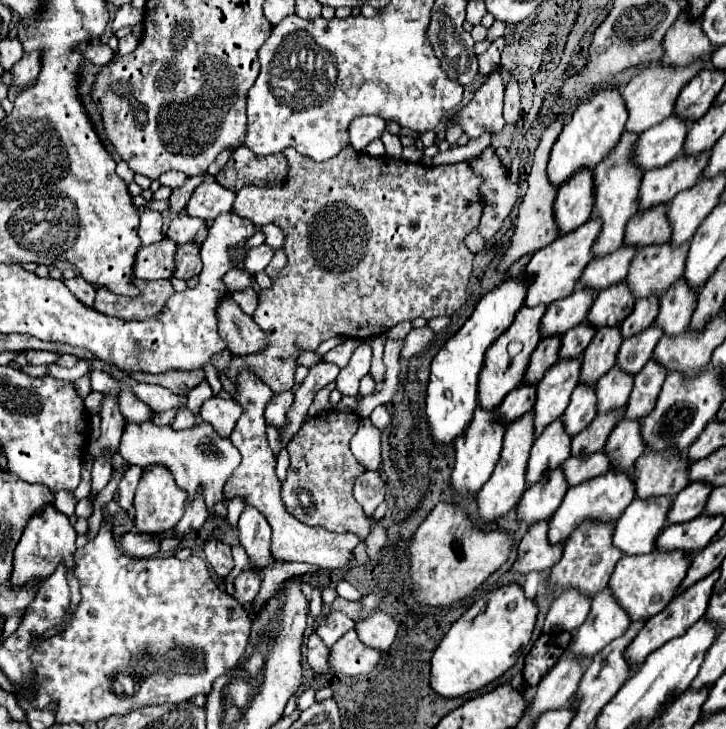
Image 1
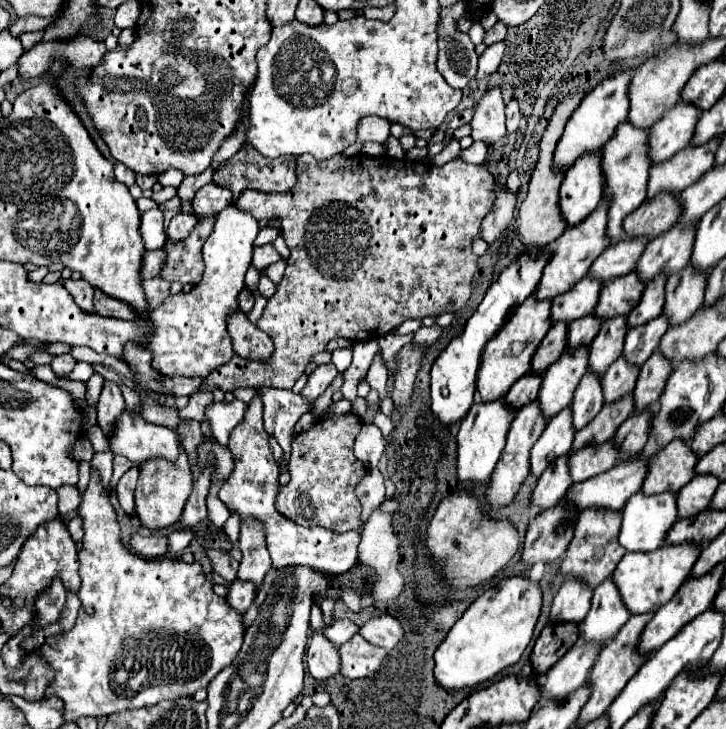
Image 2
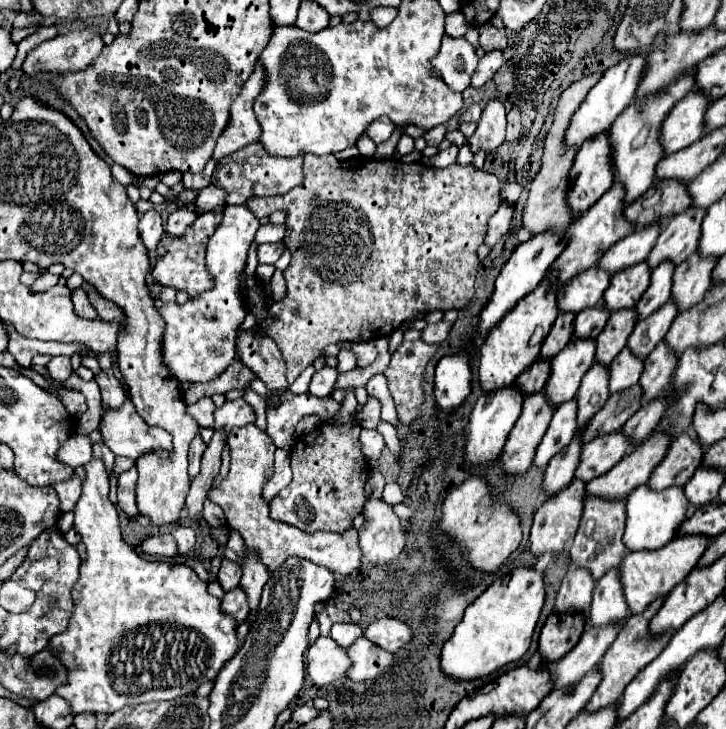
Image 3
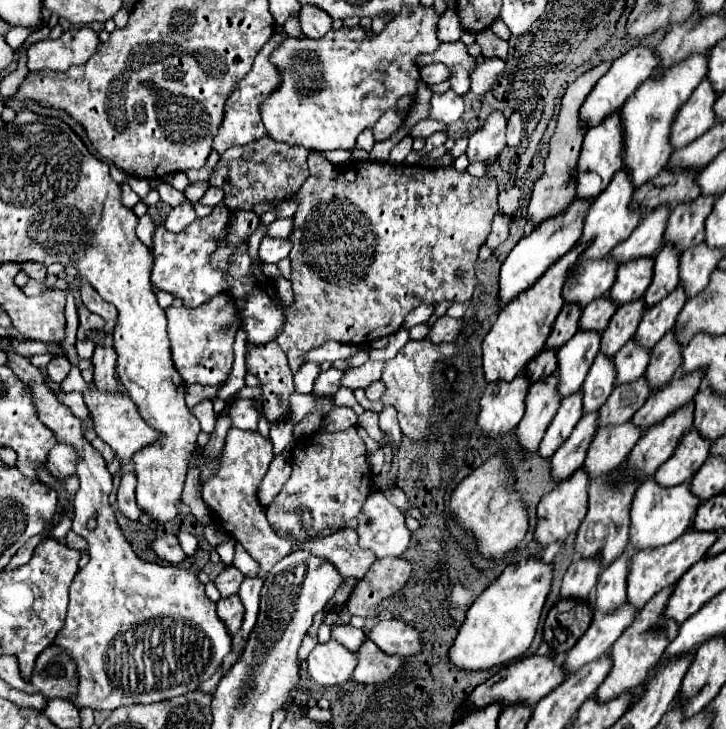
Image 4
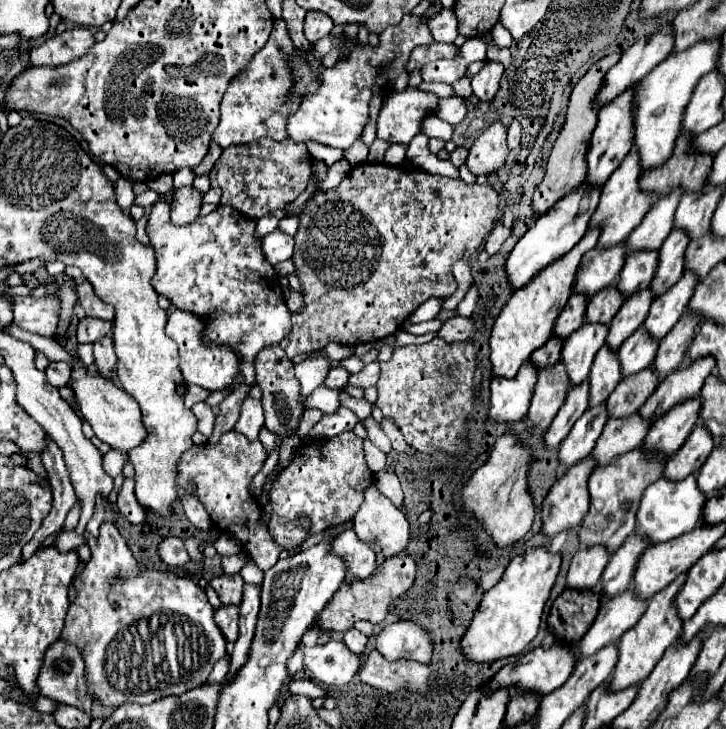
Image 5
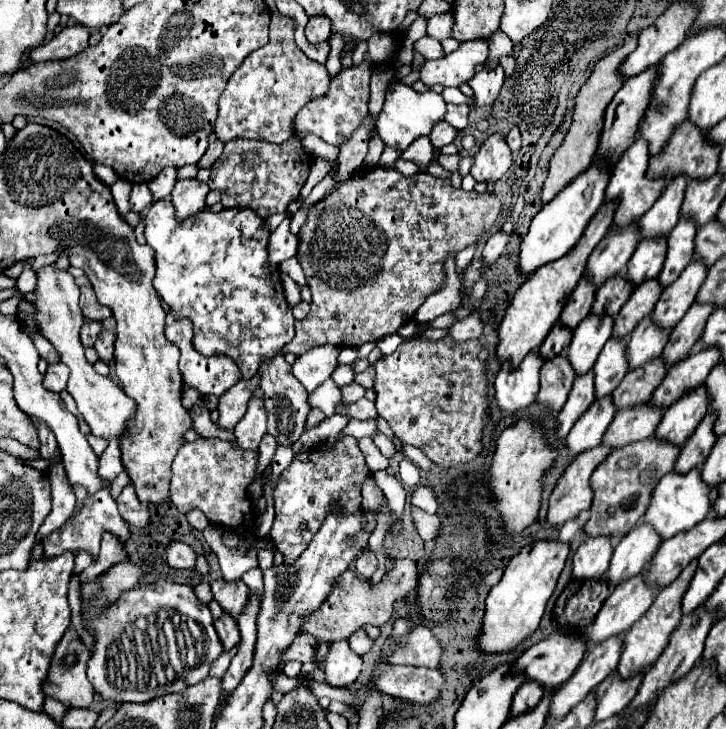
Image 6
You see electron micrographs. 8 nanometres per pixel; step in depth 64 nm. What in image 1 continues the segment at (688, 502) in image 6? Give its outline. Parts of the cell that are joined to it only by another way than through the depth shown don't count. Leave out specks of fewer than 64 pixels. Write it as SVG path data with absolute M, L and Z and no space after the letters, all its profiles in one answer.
M656 496L656 498L634 498L628 508L622 512L620 520L616 522L614 530L614 546L618 546L624 554L648 554L656 548L656 538L664 530L668 522L668 510L672 508L670 496Z

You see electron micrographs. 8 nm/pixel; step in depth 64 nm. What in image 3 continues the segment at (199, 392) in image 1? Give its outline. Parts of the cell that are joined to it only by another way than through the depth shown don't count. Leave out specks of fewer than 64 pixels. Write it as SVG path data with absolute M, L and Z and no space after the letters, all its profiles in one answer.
M210 398L198 400L196 404L188 406L188 414L194 416L194 420L200 424L200 428L214 428L214 402Z

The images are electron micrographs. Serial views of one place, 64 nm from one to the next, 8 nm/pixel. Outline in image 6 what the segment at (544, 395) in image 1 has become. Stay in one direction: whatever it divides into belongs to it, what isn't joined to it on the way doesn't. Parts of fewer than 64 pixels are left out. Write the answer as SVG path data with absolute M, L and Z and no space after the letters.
M588 314L576 328L570 346L566 348L566 356L570 364L574 366L576 374L584 374L596 364L596 358L600 350L604 348L606 340L612 336L612 326L614 318L608 314L596 316Z

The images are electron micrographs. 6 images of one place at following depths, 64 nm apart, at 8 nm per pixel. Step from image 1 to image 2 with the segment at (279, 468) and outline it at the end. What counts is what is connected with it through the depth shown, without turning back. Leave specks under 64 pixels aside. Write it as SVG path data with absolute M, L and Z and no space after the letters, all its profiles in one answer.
M256 386L256 390L260 392L260 398L264 402L264 430L270 436L274 436L276 442L282 446L283 458L287 463L290 458L294 426L302 414L314 408L314 402L300 398L292 390L268 386Z

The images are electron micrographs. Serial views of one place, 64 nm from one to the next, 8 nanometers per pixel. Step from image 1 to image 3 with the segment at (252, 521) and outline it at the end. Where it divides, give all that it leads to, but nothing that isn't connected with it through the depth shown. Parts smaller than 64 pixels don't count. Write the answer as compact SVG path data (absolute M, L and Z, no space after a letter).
M248 552L248 564L244 564L242 570L244 574L240 580L240 588L246 592L246 598L248 598L248 606L250 606L248 620L254 622L258 602L260 602L260 592L262 592L262 586L268 582L270 572L268 568L264 568L264 564L260 564L260 558L254 556L254 552Z

